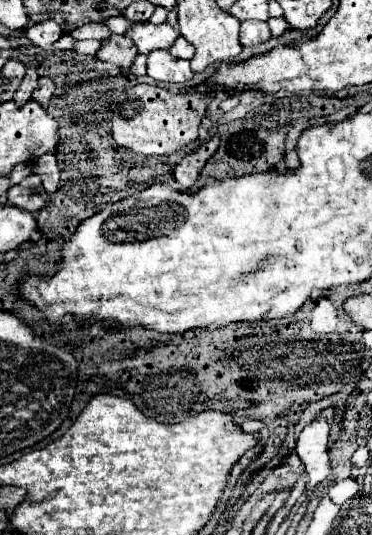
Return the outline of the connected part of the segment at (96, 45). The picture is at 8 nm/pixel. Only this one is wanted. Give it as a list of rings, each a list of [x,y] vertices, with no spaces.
[[[76,40],[75,51],[80,54],[95,56],[97,50],[100,48],[100,42],[97,40]]]

